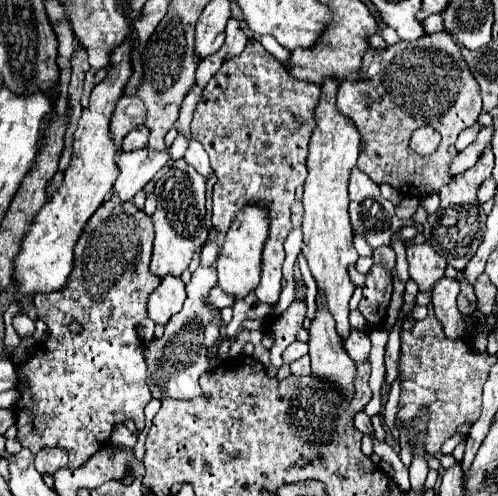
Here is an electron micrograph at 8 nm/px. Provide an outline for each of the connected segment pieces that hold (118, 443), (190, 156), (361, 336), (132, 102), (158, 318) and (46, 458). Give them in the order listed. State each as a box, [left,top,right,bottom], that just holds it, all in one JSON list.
[[112,424,134,448],[184,140,214,178],[342,328,370,364],[110,96,148,148],[148,276,186,324],[36,448,68,474]]

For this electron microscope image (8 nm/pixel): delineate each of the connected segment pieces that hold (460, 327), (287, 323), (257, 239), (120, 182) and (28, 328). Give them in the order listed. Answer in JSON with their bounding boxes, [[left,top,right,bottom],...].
[[432,278,472,340],[266,300,306,369],[216,206,268,300],[114,148,170,202],[14,314,35,338]]

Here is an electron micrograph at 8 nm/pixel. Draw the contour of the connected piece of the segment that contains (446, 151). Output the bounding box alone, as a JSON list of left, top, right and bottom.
[338,32,482,196]

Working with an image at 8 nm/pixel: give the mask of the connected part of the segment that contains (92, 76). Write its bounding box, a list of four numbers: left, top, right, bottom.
[82,70,106,108]

